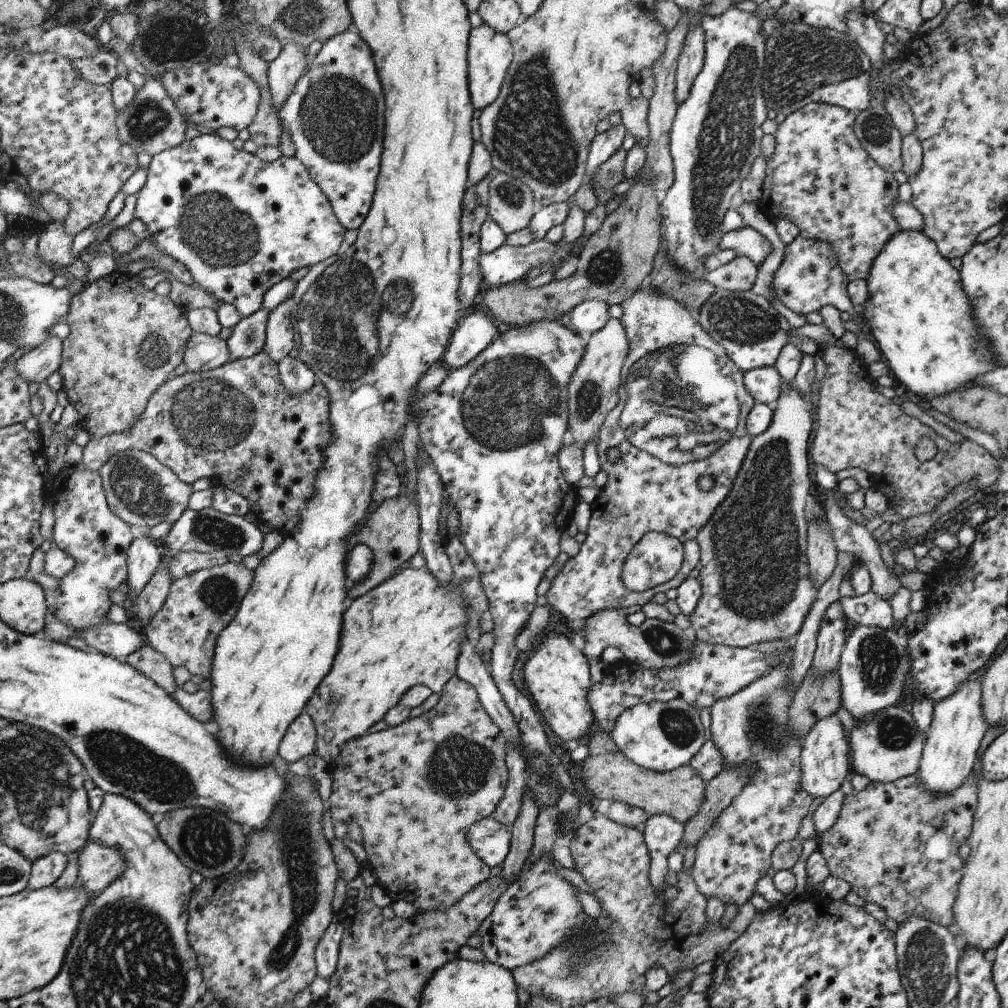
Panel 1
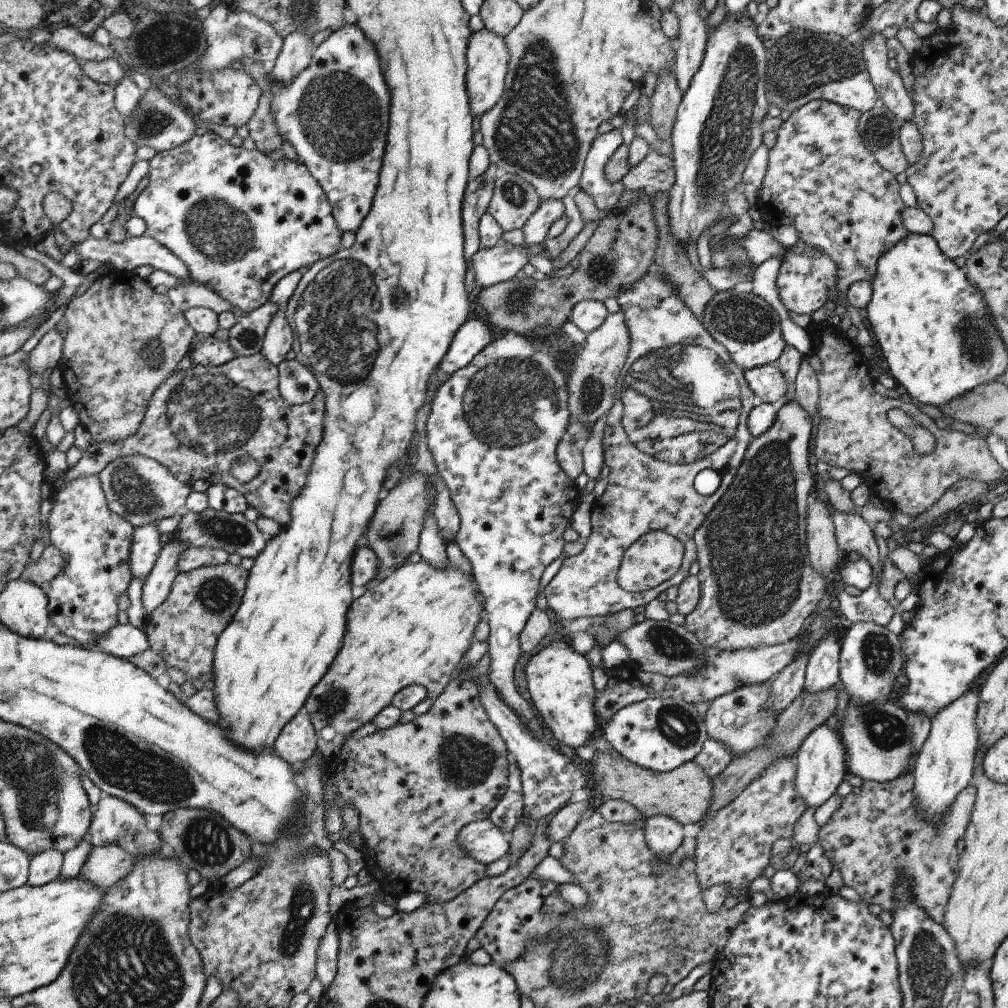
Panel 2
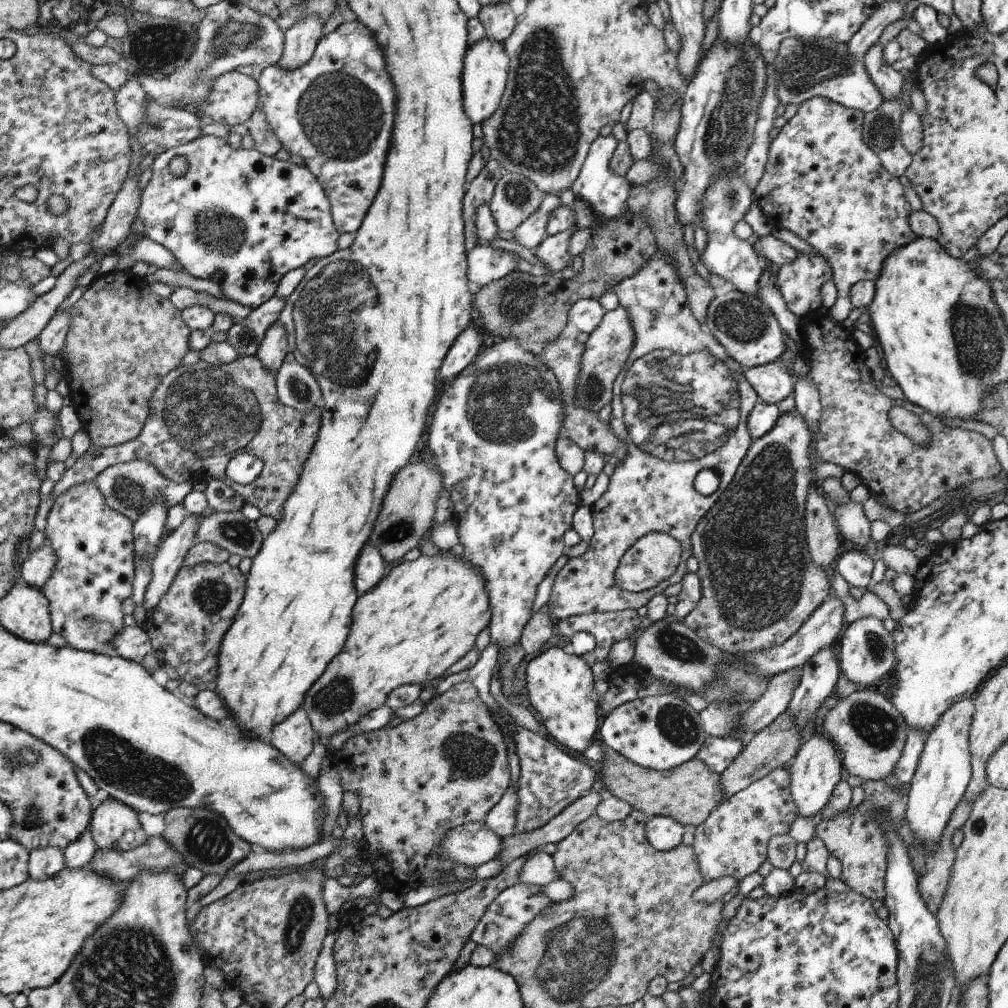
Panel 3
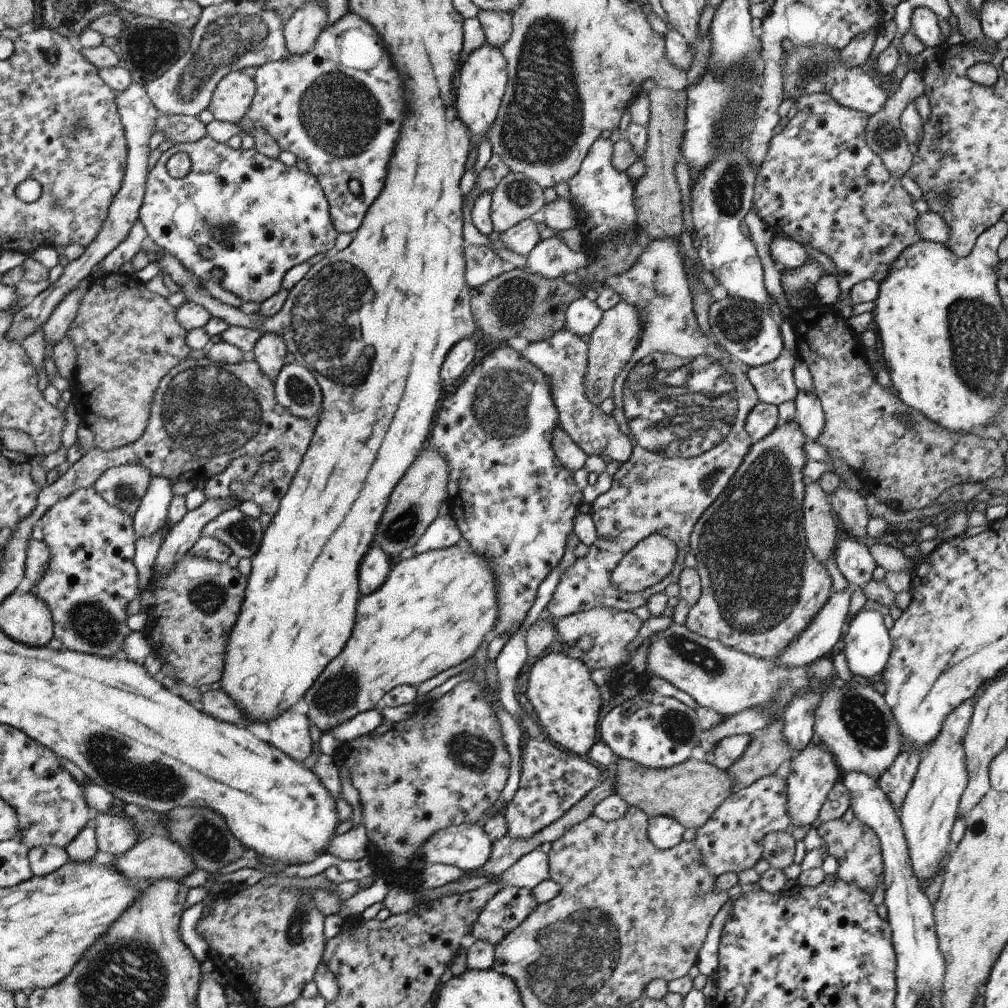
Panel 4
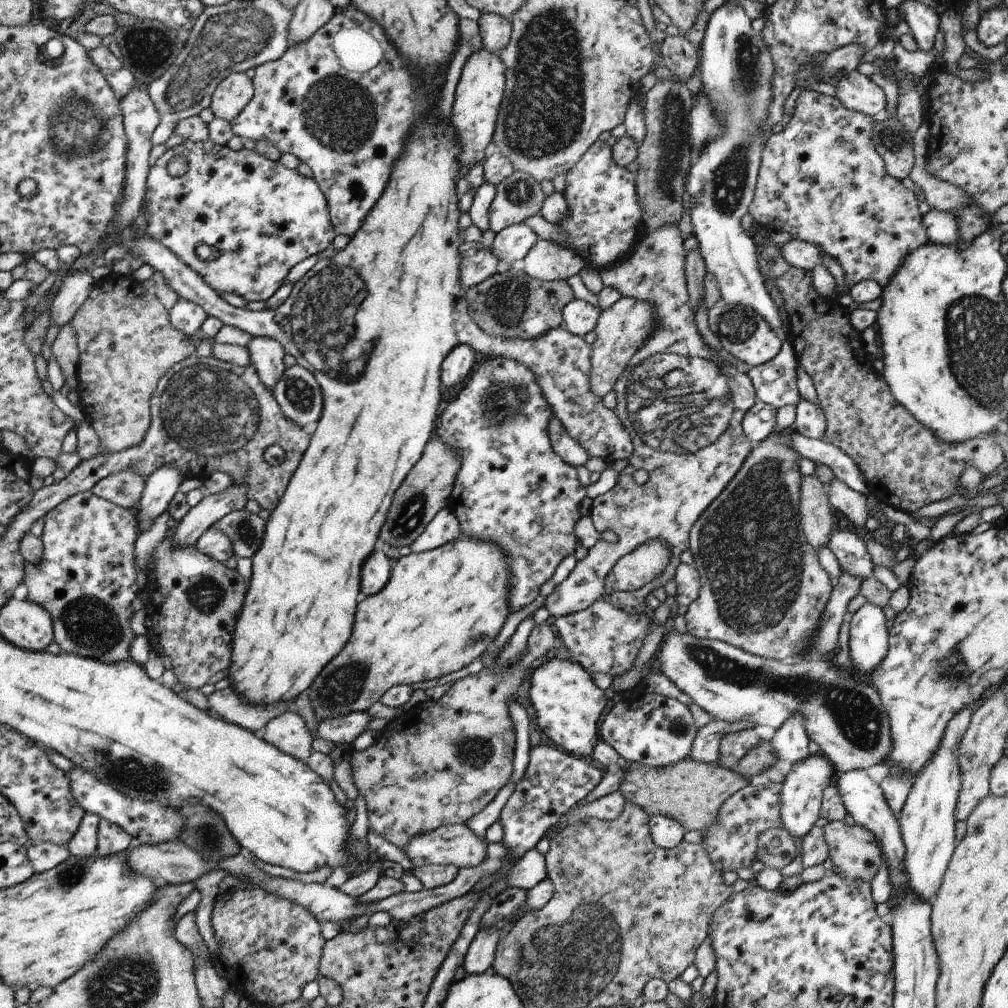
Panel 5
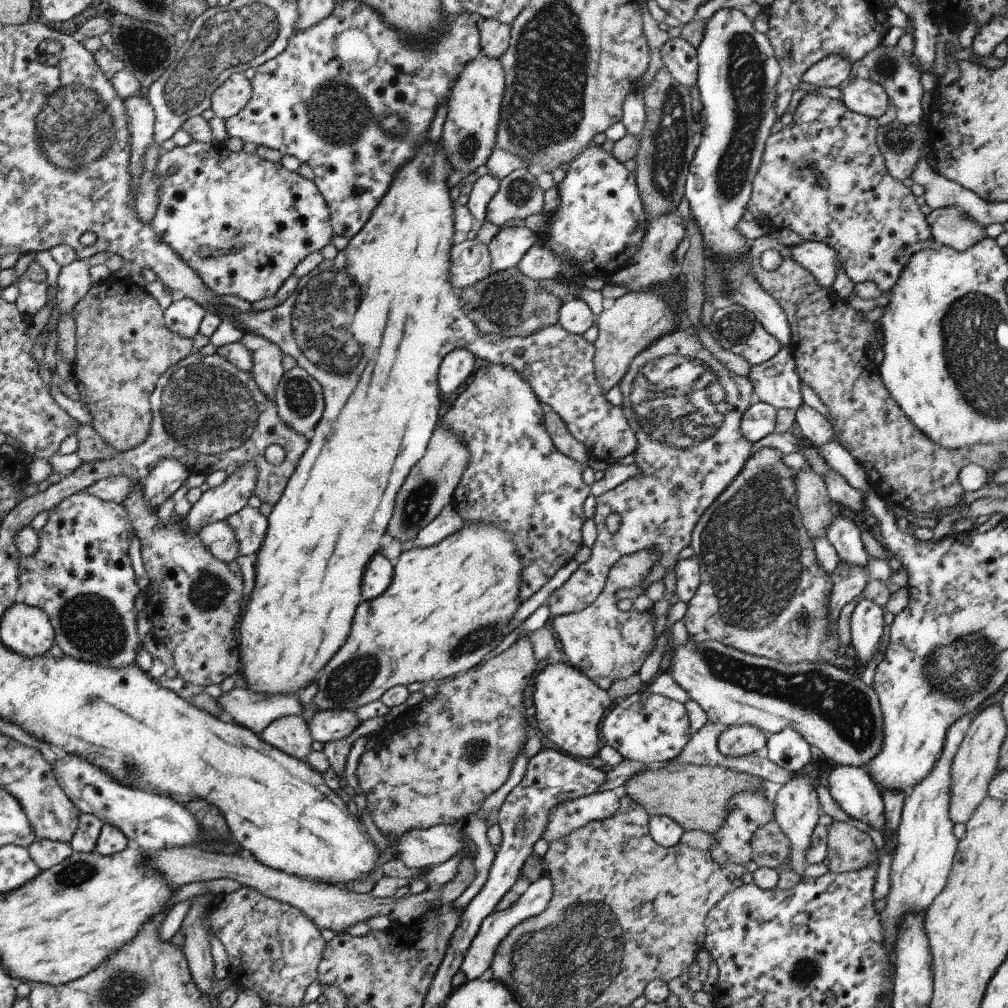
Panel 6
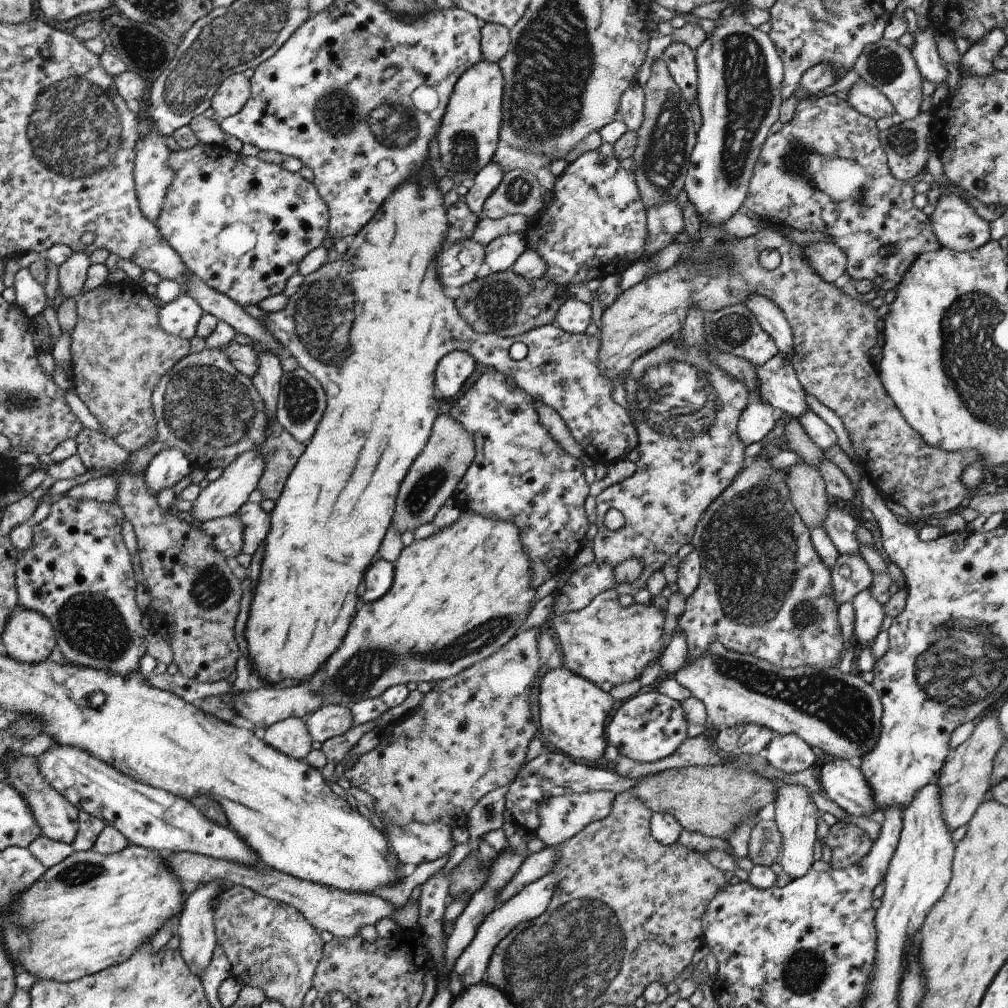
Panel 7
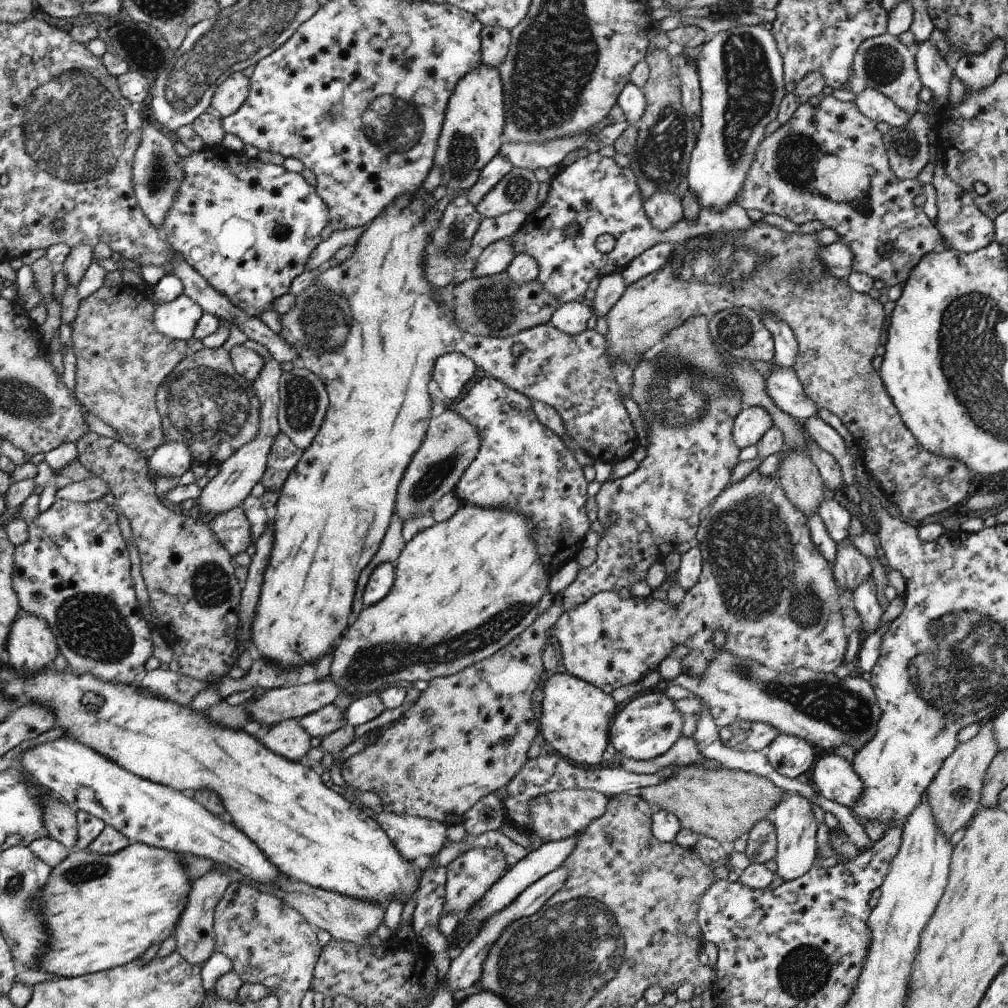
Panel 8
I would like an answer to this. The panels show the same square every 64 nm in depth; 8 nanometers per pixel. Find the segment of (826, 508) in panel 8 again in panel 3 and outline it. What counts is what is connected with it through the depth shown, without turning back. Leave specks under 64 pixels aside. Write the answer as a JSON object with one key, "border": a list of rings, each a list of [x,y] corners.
{"border":[[[846,545],[843,546],[840,556],[835,562],[835,570],[841,574],[842,581],[846,581],[850,587],[866,589],[872,582],[871,574],[874,563],[875,560],[860,548]]]}

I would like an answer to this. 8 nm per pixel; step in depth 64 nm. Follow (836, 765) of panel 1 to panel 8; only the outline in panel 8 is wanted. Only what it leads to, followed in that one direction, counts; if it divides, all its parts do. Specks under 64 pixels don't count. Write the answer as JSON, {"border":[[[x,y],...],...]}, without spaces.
{"border":[[[785,792],[784,800],[774,809],[774,830],[776,830],[776,874],[785,882],[794,881],[811,870],[818,849],[816,842],[817,826],[812,812],[812,804],[800,794]]]}

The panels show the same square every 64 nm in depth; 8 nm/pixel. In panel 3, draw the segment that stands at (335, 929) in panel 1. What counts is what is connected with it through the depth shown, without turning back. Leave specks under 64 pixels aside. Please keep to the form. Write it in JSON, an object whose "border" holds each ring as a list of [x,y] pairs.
{"border":[[[337,932],[328,934],[315,965],[315,981],[324,999],[332,996],[337,985],[336,963],[333,958],[336,934]]]}

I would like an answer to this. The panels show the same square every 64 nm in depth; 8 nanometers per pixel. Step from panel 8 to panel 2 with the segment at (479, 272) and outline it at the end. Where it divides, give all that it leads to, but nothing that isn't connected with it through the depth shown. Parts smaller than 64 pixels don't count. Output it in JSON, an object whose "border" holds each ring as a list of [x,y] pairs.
{"border":[[[550,199],[542,202],[521,228],[525,244],[537,245],[544,242],[552,223],[561,219],[564,214],[565,206],[562,201]]]}

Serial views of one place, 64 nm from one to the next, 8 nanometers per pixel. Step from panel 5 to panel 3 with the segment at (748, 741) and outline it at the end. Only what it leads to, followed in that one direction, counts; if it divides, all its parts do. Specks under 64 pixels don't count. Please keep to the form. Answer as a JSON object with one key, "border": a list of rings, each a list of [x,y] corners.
{"border":[[[728,735],[706,737],[696,758],[721,775],[744,748],[742,739],[731,739]]]}

